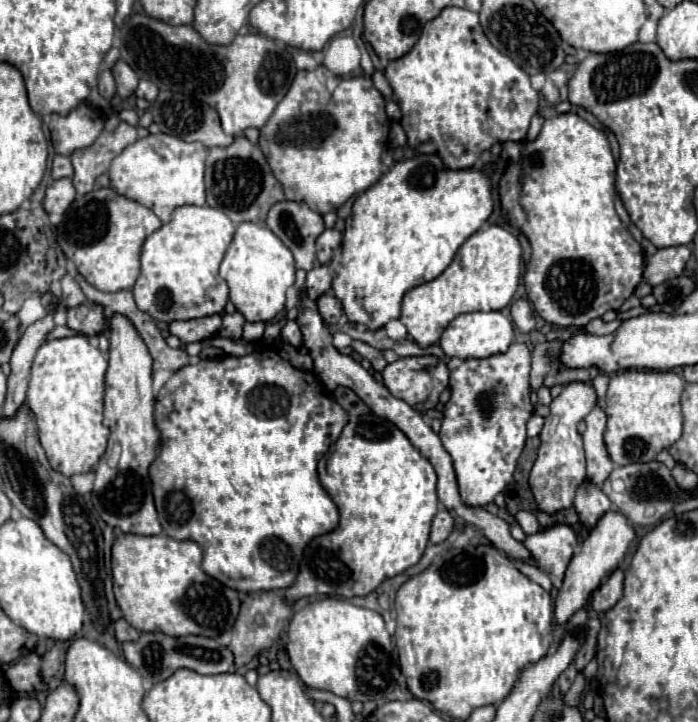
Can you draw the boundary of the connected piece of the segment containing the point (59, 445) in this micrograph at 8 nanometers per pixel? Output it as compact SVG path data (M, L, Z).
M79 334L47 340L35 354L27 404L37 418L39 440L51 468L65 476L89 472L107 448L109 428L103 426L105 370L107 358Z

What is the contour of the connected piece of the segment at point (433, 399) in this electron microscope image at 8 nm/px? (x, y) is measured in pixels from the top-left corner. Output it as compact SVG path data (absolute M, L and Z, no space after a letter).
M435 356L401 358L401 360L385 366L385 370L383 370L383 384L389 388L389 392L395 398L405 400L413 410L423 414L425 410L433 410L437 406L441 392L449 384L449 370L447 370L445 362L435 358Z

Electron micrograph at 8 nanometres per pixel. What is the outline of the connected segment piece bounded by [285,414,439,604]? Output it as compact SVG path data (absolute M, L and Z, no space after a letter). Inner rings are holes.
M369 414L369 416L361 416L361 418L351 418L347 422L347 426L343 428L339 440L335 444L331 444L327 456L325 456L325 472L321 474L321 484L323 488L327 490L327 494L333 498L333 502L337 502L337 508L339 508L339 526L323 536L317 536L313 538L305 552L303 552L303 558L301 558L301 564L299 564L299 574L295 578L295 582L285 590L285 602L287 604L295 604L297 600L305 598L305 596L313 596L313 594L329 594L329 596L341 596L341 598L353 598L353 596L367 596L371 594L383 580L387 578L393 578L401 572L405 572L409 566L415 566L419 562L419 558L423 556L425 552L425 546L427 546L427 540L429 540L429 530L431 530L431 520L437 512L437 492L435 492L435 484L437 484L437 476L435 476L435 470L431 466L431 462L427 458L423 458L419 454L419 450L409 442L409 438L395 426L391 424L389 420L385 418L379 418L375 414Z

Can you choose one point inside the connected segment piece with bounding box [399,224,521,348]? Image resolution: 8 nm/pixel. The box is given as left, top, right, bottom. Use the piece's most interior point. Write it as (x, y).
(484, 274)

